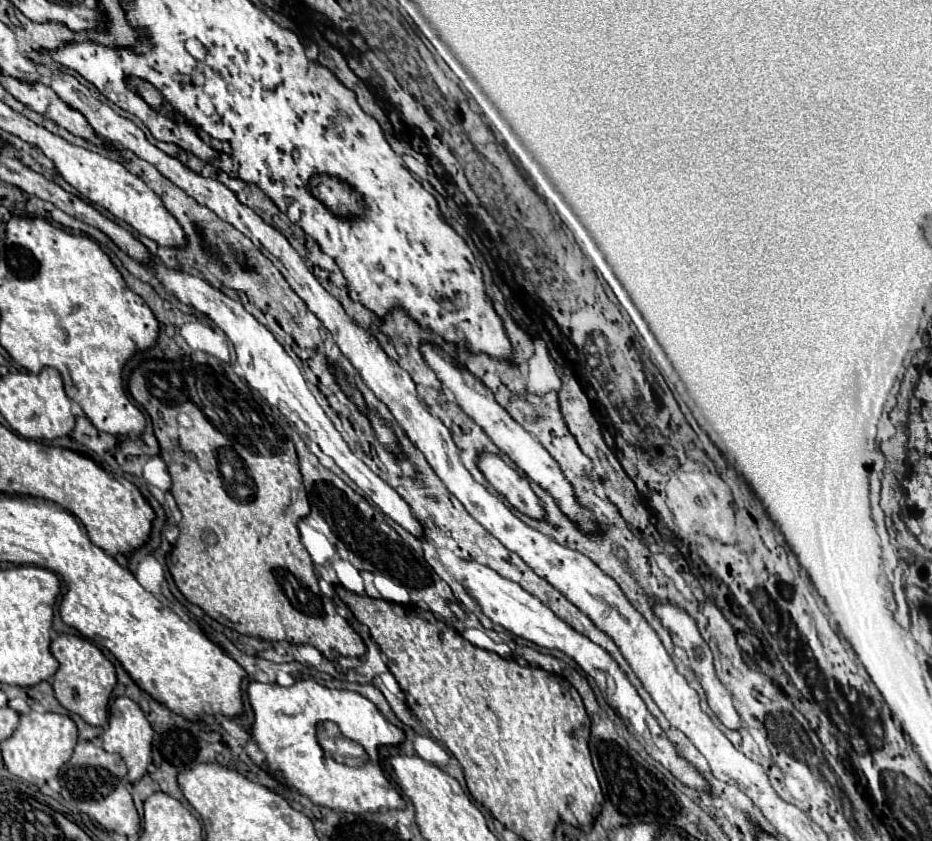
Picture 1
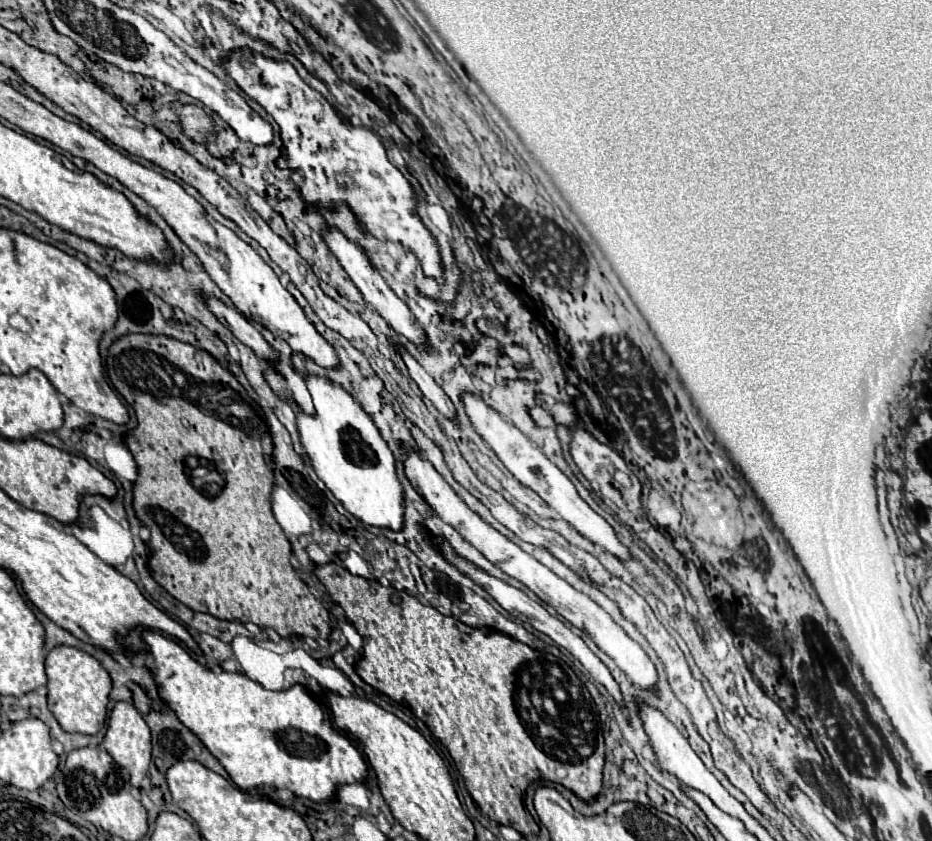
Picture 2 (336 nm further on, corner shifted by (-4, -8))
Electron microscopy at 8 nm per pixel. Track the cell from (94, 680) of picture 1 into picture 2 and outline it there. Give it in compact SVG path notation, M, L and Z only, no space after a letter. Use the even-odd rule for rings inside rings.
M57 646L47 654L45 660L47 672L47 700L49 710L61 724L65 732L79 734L97 734L105 726L107 712L107 696L111 692L111 678L107 670L87 652L81 652L71 646Z

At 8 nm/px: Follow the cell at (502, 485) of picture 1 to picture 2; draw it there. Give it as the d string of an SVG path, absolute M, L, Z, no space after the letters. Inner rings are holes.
M393 342L393 346L399 348L399 354L401 354L405 366L407 366L407 370L409 370L409 376L415 380L415 384L419 386L419 390L423 392L423 396L429 398L429 400L435 404L435 408L437 408L443 416L455 418L455 406L451 404L449 396L441 390L441 386L435 384L435 380L423 370L423 366L421 366L403 346L399 346L399 344L395 344L395 342Z

